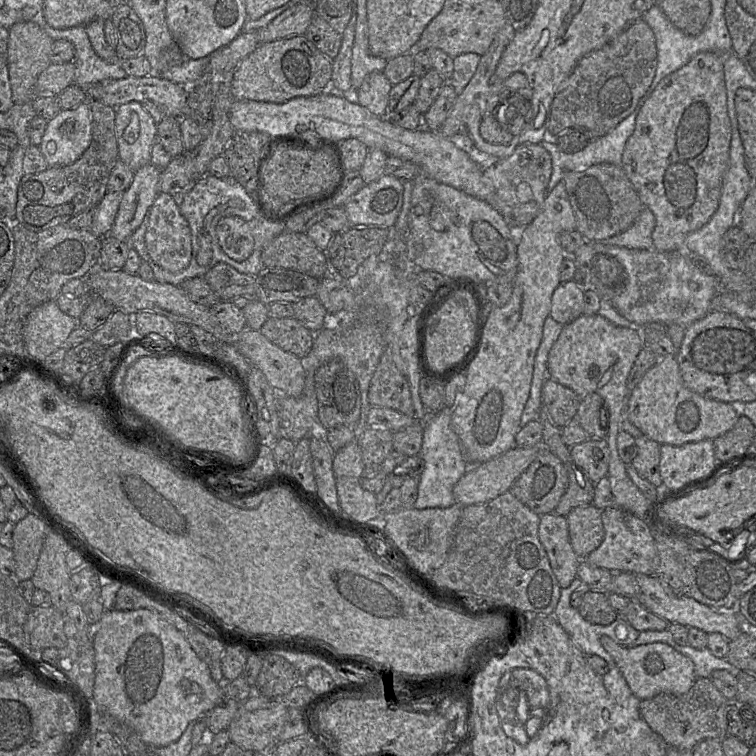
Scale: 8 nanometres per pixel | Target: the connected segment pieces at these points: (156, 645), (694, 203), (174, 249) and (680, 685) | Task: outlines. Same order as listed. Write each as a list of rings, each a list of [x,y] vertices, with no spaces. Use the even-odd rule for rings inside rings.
[[[145,608],[127,611],[104,610],[100,620],[91,626],[93,627],[92,643],[95,663],[92,698],[102,714],[107,714],[132,728],[146,745],[162,747],[177,741],[190,722],[195,721],[200,715],[206,715],[224,700],[223,684],[212,679],[207,665],[196,655],[184,635],[157,612]]]
[[[700,52],[680,69],[664,77],[642,105],[635,129],[625,144],[621,167],[644,206],[655,216],[652,240],[657,251],[686,251],[688,235],[702,228],[718,209],[723,179],[729,167],[731,142],[723,75],[725,56]]]
[[[159,193],[148,212],[145,246],[151,260],[162,269],[175,273],[189,266],[192,255],[191,230],[173,197]]]
[[[602,636],[600,641],[639,700],[647,700],[659,694],[685,694],[697,680],[692,660],[667,644],[650,643],[627,647],[616,644],[608,636]]]

